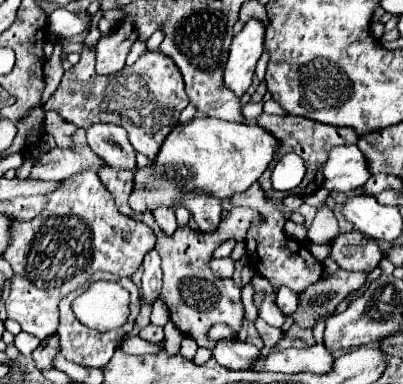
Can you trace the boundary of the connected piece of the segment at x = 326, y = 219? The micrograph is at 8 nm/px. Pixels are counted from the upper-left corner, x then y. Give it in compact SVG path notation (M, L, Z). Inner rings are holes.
M323 205L317 211L317 215L315 215L315 219L309 227L309 233L307 233L309 241L311 243L327 243L327 241L335 239L339 233L341 231L339 231L339 225L337 225L337 219L335 219L333 211L327 205Z

